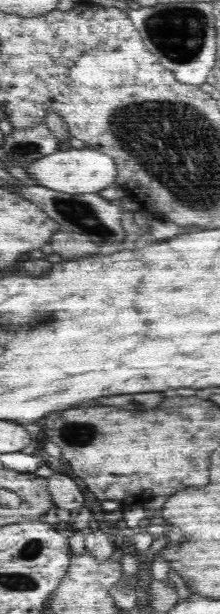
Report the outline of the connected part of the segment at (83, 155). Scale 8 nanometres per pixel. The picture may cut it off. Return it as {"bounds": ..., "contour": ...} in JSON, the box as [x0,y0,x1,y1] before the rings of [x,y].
{"bounds":[23,147,118,194],"contour":[[[62,147],[48,156],[34,160],[34,164],[30,166],[26,164],[23,167],[38,185],[68,194],[97,193],[103,188],[114,186],[115,178],[118,177],[118,167],[110,156],[86,147],[81,149]]]}

